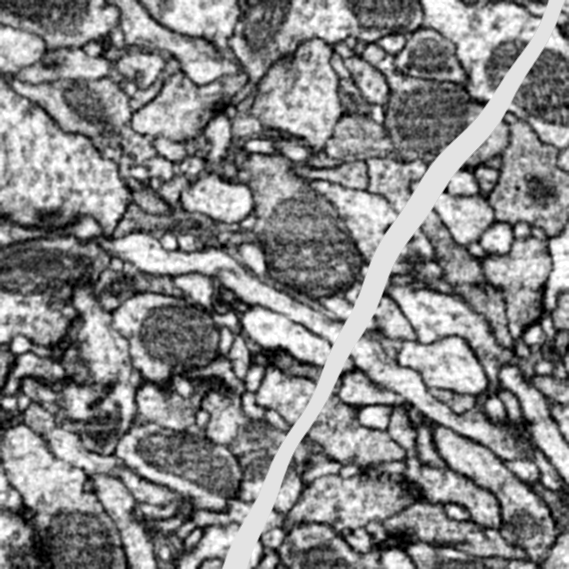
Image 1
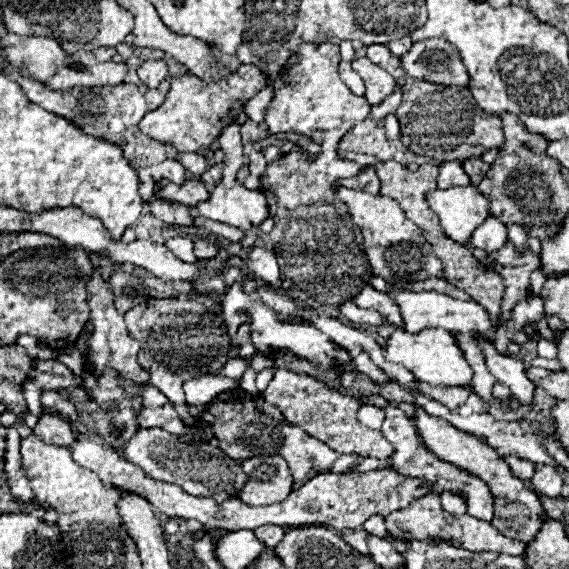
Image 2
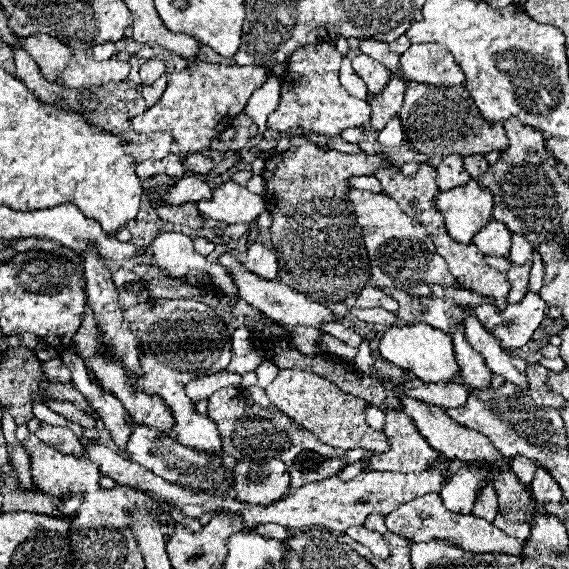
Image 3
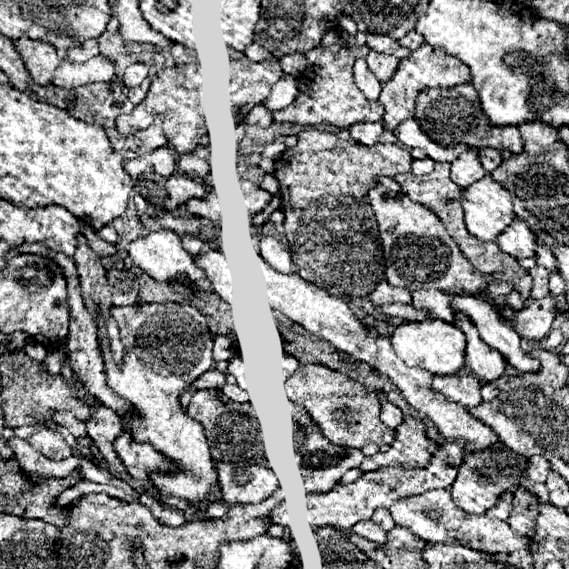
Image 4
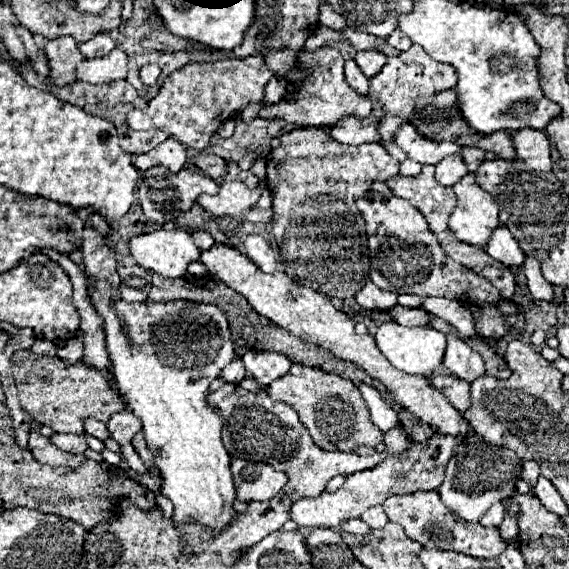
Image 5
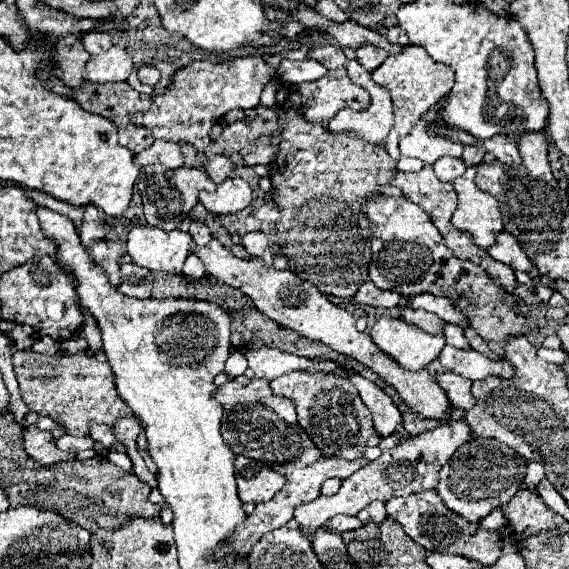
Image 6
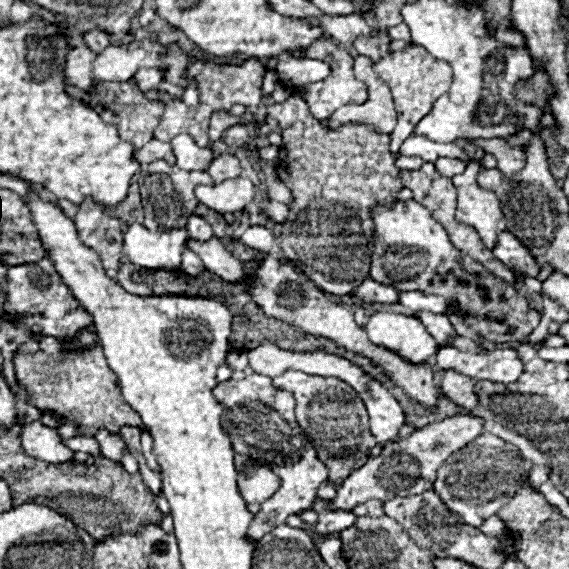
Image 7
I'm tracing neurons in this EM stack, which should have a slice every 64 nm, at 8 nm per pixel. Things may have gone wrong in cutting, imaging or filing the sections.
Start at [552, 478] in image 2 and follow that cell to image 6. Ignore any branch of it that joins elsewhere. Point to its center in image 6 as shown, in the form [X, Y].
[556, 502]

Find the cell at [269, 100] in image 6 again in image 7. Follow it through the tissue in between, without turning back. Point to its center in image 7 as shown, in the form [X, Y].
[272, 81]

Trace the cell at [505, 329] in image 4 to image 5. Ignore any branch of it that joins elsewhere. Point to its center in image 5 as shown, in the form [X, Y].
[460, 316]

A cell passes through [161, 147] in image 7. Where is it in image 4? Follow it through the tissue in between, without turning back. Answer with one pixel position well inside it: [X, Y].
[163, 161]

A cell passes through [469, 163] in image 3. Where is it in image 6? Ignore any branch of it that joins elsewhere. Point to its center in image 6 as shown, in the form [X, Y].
[473, 155]

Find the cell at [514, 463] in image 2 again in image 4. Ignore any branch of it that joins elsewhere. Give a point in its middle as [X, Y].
[539, 469]

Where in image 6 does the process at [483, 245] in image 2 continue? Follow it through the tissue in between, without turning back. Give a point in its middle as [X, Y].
[507, 249]

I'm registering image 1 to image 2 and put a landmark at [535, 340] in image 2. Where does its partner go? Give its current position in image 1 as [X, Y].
[542, 344]

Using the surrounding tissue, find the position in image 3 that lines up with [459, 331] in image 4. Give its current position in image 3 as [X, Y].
[442, 334]

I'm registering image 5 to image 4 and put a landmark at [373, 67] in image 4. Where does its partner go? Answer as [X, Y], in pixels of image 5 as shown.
[361, 69]

